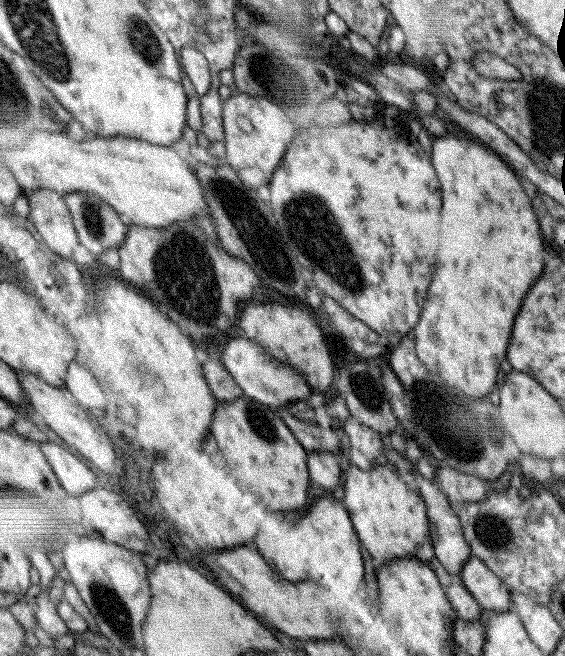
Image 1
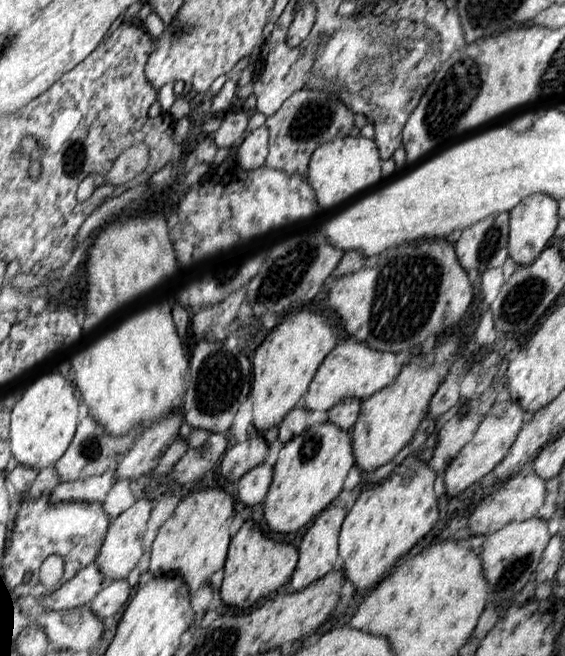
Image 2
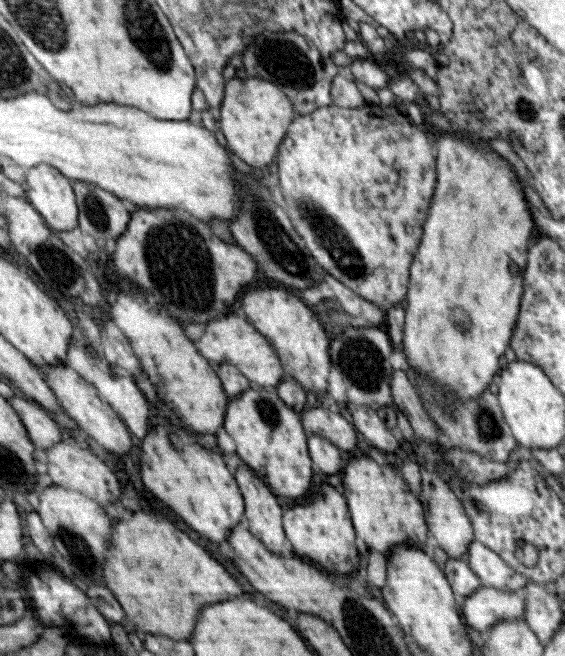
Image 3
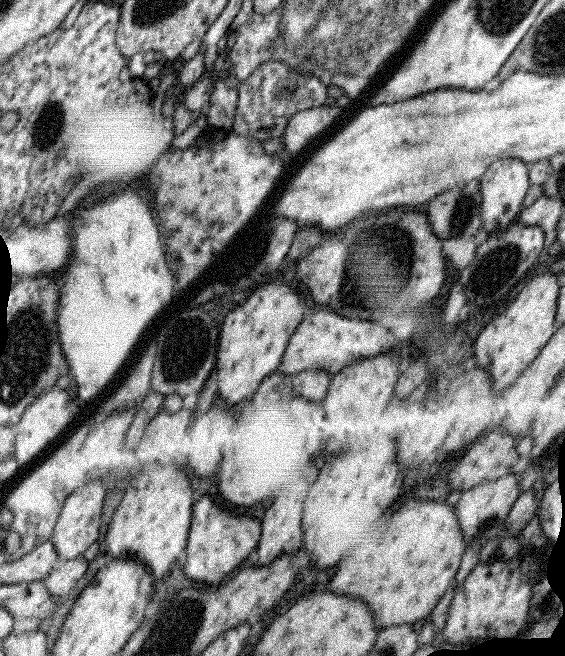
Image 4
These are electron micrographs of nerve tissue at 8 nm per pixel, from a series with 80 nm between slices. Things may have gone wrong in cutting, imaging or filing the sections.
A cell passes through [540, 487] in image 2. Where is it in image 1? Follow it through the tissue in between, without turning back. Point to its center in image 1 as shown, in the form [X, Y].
[106, 515]

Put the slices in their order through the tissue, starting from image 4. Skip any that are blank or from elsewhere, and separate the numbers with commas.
4, 2, 3, 1

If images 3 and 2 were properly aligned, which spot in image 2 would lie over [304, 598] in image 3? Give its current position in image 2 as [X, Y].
[274, 631]

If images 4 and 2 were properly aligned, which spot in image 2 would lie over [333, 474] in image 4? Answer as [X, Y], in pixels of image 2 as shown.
[370, 504]

